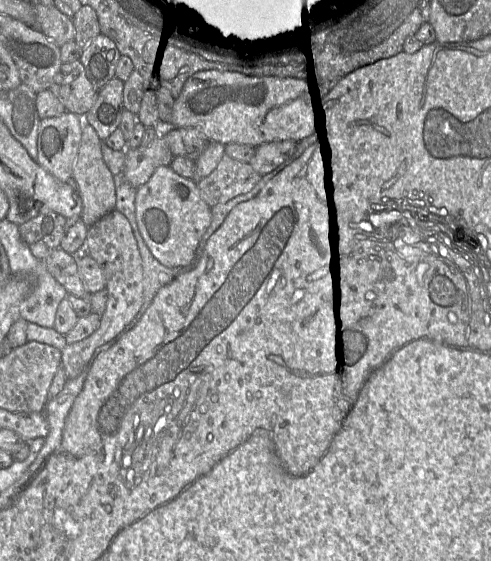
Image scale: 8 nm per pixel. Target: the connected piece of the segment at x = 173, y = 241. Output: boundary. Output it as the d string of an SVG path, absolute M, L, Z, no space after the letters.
M170 165L161 166L137 189L135 209L140 233L162 265L186 267L195 261L197 249L214 214L214 207L204 197L198 181L178 175Z

